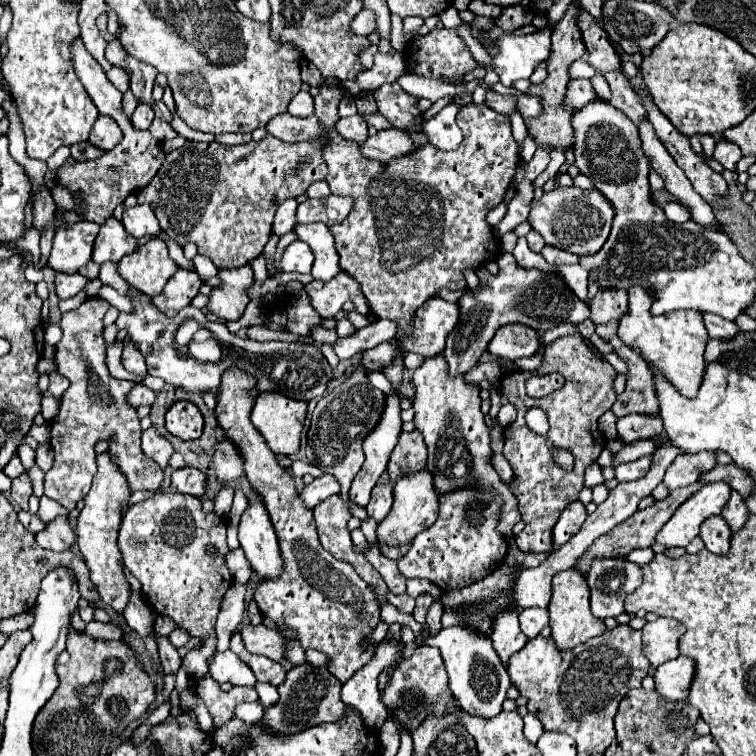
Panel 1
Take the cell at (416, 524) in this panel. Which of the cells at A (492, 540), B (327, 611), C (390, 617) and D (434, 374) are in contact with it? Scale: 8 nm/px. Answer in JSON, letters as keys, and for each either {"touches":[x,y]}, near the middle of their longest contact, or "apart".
{"A":{"touches":[432,523]},"B":"apart","C":"apart","D":{"touches":[432,482]}}

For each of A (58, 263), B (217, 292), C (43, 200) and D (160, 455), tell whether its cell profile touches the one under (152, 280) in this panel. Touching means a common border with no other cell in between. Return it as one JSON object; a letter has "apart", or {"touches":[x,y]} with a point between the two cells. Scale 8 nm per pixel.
{"A":"apart","B":"apart","C":"apart","D":"apart"}

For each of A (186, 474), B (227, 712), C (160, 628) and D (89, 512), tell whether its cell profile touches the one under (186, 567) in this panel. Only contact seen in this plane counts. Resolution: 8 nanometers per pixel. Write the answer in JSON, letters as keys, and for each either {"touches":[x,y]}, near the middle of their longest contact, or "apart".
{"A":{"touches":[186,494]},"B":{"touches":[199,682]},"C":{"touches":[170,618]},"D":{"touches":[117,539]}}

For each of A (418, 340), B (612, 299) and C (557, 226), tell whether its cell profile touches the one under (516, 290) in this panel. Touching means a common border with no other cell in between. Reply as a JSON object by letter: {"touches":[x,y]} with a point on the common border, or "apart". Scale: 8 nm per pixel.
{"A":{"touches":[453,328]},"B":{"touches":[589,311]},"C":"apart"}

